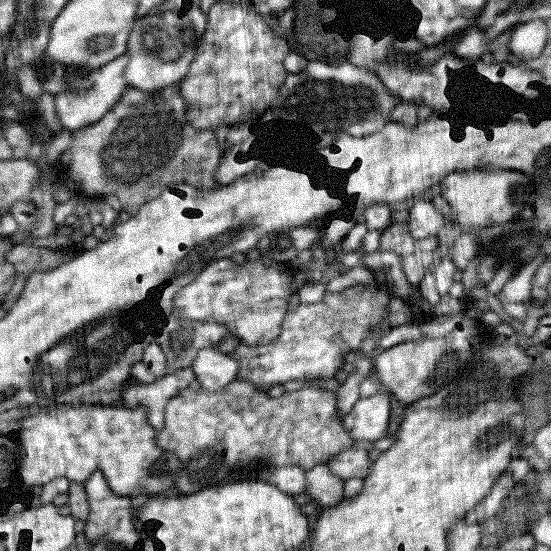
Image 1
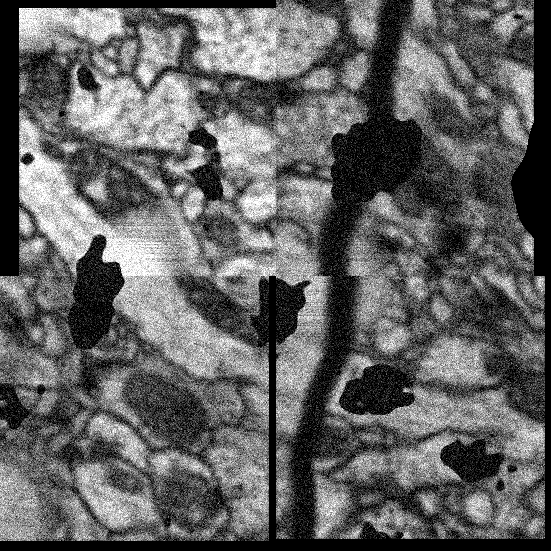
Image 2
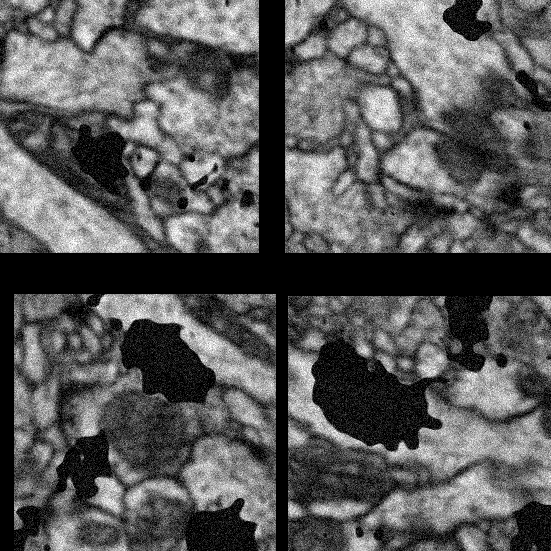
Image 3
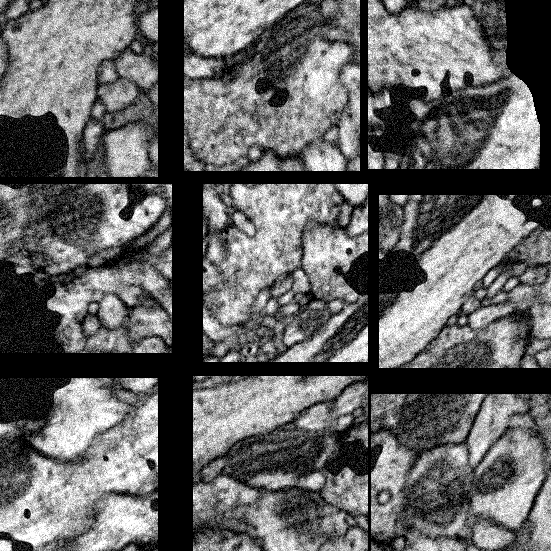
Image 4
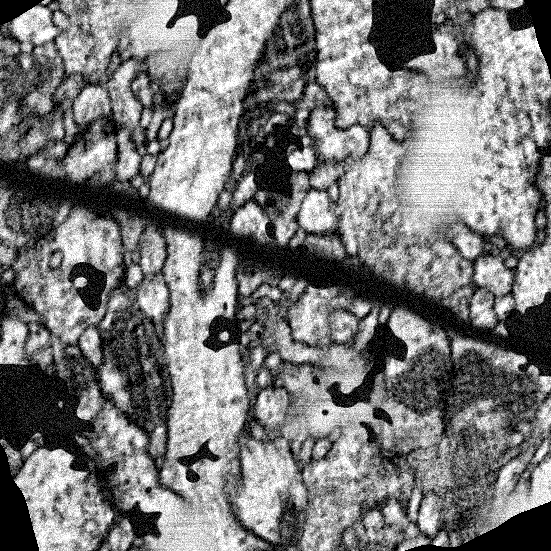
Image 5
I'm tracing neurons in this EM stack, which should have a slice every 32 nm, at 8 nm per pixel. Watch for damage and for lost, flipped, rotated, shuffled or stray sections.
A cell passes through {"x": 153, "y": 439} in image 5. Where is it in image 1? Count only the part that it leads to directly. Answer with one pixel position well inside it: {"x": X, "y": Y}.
{"x": 407, "y": 113}

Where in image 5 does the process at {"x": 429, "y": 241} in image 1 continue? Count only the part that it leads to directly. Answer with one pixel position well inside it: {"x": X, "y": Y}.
{"x": 303, "y": 386}

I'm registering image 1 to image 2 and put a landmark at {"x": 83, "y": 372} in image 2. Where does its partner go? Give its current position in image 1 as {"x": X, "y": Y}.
{"x": 55, "y": 182}

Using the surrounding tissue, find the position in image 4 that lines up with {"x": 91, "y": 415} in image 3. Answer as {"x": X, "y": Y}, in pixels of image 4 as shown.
{"x": 498, "y": 343}

